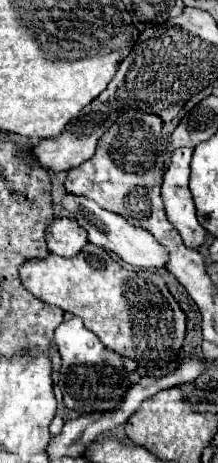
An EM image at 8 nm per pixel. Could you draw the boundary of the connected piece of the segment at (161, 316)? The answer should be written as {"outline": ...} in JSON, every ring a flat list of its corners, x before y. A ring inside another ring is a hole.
{"outline":[[86,244,80,254,72,258,62,258,56,254,48,254,48,258,42,260,30,260,20,266,20,278,28,292,32,292,38,300,46,304,56,304,66,312,72,312,74,316,84,320,84,326,92,330,108,348,114,352,136,360,144,370,156,372,158,368,166,366,168,362,176,360,182,348,184,332,186,332,186,316,180,310,174,296,168,292,164,280,160,274,152,270,126,270,120,264,116,264,106,250],[128,298,134,298,134,308,130,306]]}

